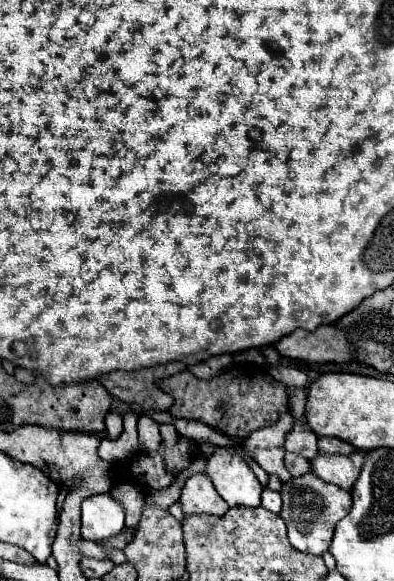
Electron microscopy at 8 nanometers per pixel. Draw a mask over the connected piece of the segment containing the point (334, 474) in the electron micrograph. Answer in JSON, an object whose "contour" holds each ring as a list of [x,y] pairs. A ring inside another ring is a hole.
{"contour":[[[354,452],[350,456],[340,454],[338,464],[322,464],[324,460],[326,460],[326,456],[316,454],[316,458],[312,460],[312,472],[326,482],[342,486],[344,490],[352,490],[356,478],[358,478],[360,466],[364,462],[364,452]],[[352,464],[354,464],[354,480],[352,480]]]}

